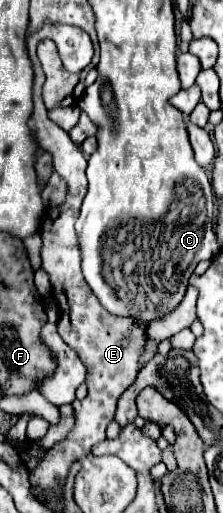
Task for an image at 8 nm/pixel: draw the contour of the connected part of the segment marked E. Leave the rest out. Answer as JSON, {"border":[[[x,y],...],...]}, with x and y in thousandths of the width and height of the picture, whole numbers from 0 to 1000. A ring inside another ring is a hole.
{"border":[[[202,45],[175,57],[175,62],[130,68],[130,76],[121,76],[130,111],[139,111],[148,131],[157,131],[157,166],[148,166],[157,212],[148,212],[148,224],[139,224],[139,251],[157,259],[157,271],[166,271],[175,287],[238,302],[247,333],[274,345],[291,345],[300,357],[309,357],[300,392],[291,392],[283,404],[256,407],[265,411],[256,427],[229,431],[229,454],[184,454],[184,462],[193,462],[193,485],[184,485],[193,524],[220,536],[229,563],[238,563],[238,583],[265,598],[265,626],[256,626],[265,653],[372,700],[372,708],[390,715],[390,754],[399,754],[399,770],[372,782],[327,786],[336,832],[327,832],[318,848],[283,864],[247,864],[202,883],[184,903],[157,914],[130,918],[139,949],[184,953],[193,965],[202,965],[202,961],[274,953],[283,934],[300,934],[300,926],[309,926],[318,903],[408,887],[408,871],[471,856],[471,836],[516,813],[516,793],[525,793],[534,770],[605,743],[605,735],[623,727],[623,692],[650,676],[650,637],[659,637],[659,630],[614,630],[596,618],[498,614],[489,606],[471,606],[453,598],[453,591],[435,583],[426,583],[426,595],[381,598],[381,583],[417,579],[417,571],[408,571],[399,556],[381,552],[381,544],[363,536],[363,489],[354,489],[354,470],[345,470],[345,454],[336,454],[327,439],[354,423],[354,407],[363,407],[372,384],[390,376],[390,345],[381,345],[390,310],[372,306],[354,283],[336,283],[318,275],[309,259],[283,255],[265,244],[247,244],[211,228],[211,212],[202,212],[193,189],[184,189],[184,170],[202,162],[202,146],[184,127],[175,127],[175,115],[157,107],[157,96],[166,96],[175,80],[193,76],[238,76],[247,80],[247,88],[265,96],[265,107],[274,107],[274,119],[283,119],[291,135],[318,138],[318,142],[354,142],[372,131],[390,131],[408,123],[417,84],[372,57],[220,45]]]}

